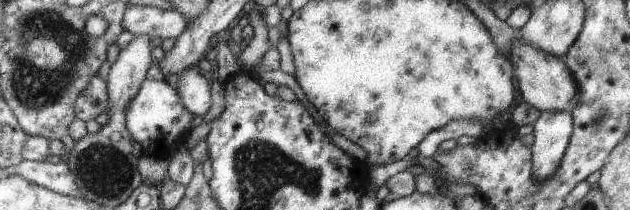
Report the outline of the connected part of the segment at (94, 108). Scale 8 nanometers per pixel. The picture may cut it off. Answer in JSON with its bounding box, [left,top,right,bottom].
[75,73,107,123]

